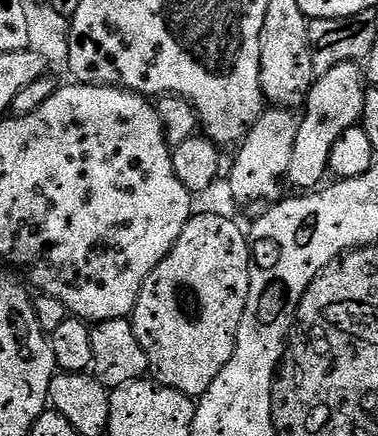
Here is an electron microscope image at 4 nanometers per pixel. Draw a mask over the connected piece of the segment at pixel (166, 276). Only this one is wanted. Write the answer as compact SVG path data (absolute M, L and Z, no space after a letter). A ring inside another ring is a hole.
M192 215L190 221L185 225L185 229L181 229L181 237L177 237L177 241L170 253L156 265L153 271L149 273L149 277L145 277L145 283L141 285L141 293L137 297L137 303L129 316L133 329L137 333L137 341L141 341L141 349L145 349L150 378L169 389L177 389L181 393L192 397L205 394L209 389L209 385L213 385L217 373L221 373L221 369L225 369L225 365L233 357L237 333L241 325L241 317L245 313L245 305L249 297L251 244L248 236L245 234L244 228L242 231L235 223L237 222L234 218L226 219L225 217L217 216Z

